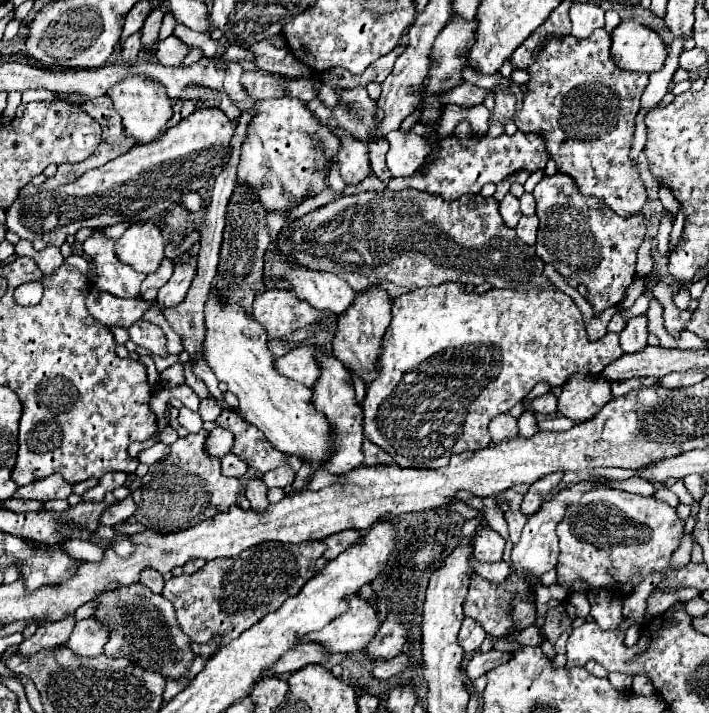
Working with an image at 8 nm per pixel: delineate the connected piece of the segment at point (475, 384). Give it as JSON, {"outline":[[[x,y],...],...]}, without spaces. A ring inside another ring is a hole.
{"outline":[[[442,283],[436,287],[426,287],[418,291],[410,291],[406,295],[400,295],[394,299],[394,309],[392,309],[392,323],[386,329],[386,335],[382,337],[382,353],[378,357],[378,379],[368,385],[366,397],[362,401],[364,409],[364,435],[378,447],[382,447],[386,453],[392,455],[394,463],[400,467],[442,467],[448,463],[450,455],[458,455],[462,451],[478,451],[482,447],[490,445],[490,435],[488,435],[488,423],[500,413],[506,413],[510,407],[514,407],[518,401],[522,401],[528,391],[544,381],[550,387],[560,387],[564,385],[566,377],[574,371],[580,373],[602,373],[606,365],[610,365],[614,359],[620,359],[624,355],[618,335],[616,333],[606,333],[600,341],[590,341],[586,333],[586,325],[582,321],[580,309],[572,301],[570,295],[554,289],[532,289],[532,291],[512,291],[512,289],[490,289],[482,295],[478,293],[466,293],[464,285],[460,283]]]}

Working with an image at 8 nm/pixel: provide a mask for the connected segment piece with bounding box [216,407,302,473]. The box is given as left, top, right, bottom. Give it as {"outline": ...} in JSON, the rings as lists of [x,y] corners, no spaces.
{"outline":[[[224,409],[222,415],[216,419],[216,423],[228,431],[234,433],[236,441],[232,451],[246,459],[248,467],[254,467],[260,473],[268,473],[276,467],[288,465],[294,471],[298,471],[302,467],[302,459],[294,457],[294,455],[282,455],[280,451],[276,451],[268,439],[262,435],[262,431],[258,431],[258,427],[250,427],[250,423],[244,423],[242,415],[234,409]]]}

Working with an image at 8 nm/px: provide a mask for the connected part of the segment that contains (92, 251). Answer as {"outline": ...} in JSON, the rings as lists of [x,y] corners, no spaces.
{"outline":[[[104,227],[94,229],[94,233],[84,241],[84,253],[96,265],[96,287],[118,297],[138,297],[140,283],[146,275],[134,271],[130,265],[122,265],[118,255],[114,255],[114,239],[104,235]]]}

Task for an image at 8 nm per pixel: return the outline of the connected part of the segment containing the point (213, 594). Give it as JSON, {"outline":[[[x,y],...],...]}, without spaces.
{"outline":[[[306,541],[306,543],[260,543],[258,547],[250,547],[242,551],[242,555],[230,557],[230,559],[214,559],[208,561],[202,569],[198,569],[192,575],[180,575],[172,577],[164,585],[164,595],[172,601],[176,609],[176,617],[180,623],[180,629],[194,641],[194,643],[210,643],[214,635],[222,639],[220,647],[224,643],[230,643],[236,639],[242,631],[252,627],[256,621],[260,621],[270,607],[280,607],[288,597],[298,595],[302,585],[316,573],[316,559],[326,551],[326,545],[322,541]]]}

